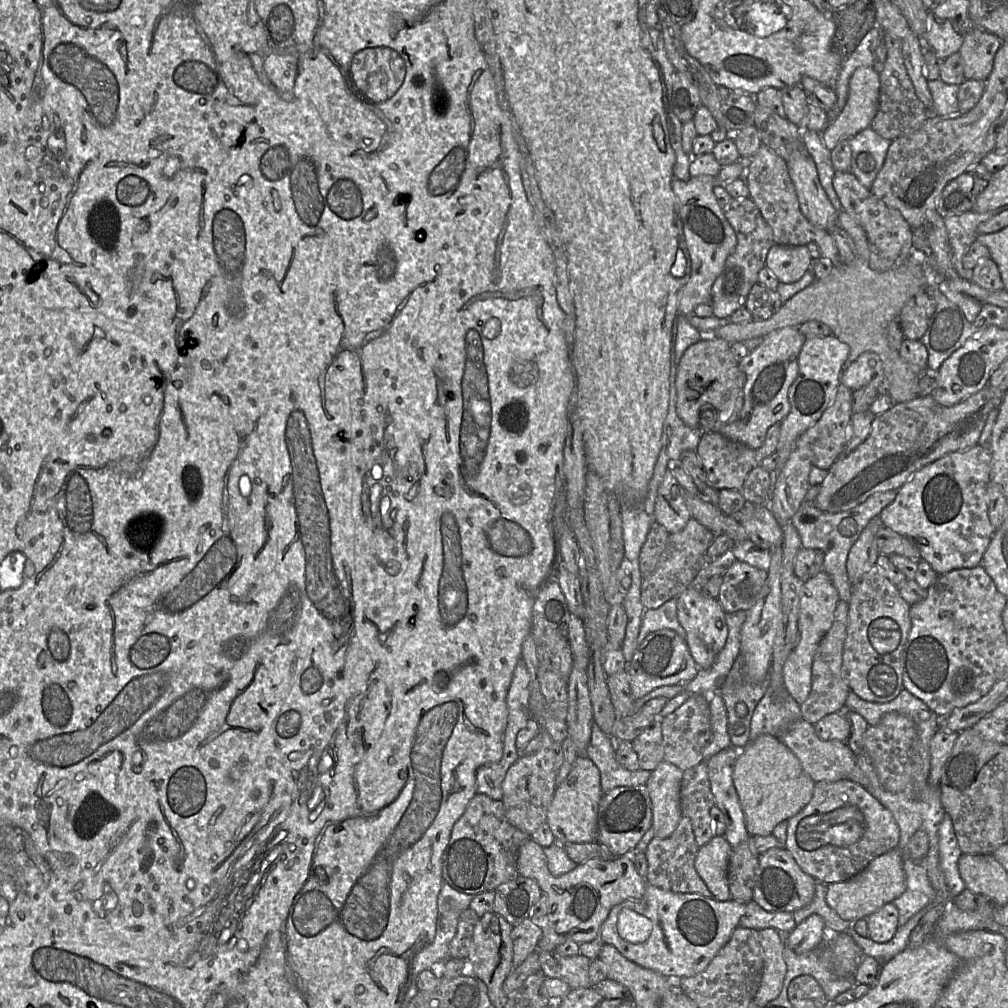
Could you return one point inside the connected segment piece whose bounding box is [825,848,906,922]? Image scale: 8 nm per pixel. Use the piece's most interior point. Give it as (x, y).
(883, 880)

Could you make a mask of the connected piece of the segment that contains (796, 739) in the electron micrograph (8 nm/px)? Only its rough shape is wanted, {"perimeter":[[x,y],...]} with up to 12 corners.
{"perimeter":[[803,718],[779,740],[814,782],[868,777],[847,742],[822,740]]}

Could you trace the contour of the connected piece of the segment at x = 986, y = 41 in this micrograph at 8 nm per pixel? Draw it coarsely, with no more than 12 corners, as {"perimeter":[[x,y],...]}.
{"perimeter":[[970,28],[958,51],[965,78],[986,81],[1001,45]]}

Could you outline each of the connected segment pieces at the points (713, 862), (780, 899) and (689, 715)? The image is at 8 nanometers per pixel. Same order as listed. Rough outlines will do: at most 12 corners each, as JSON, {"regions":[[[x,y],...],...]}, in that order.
{"regions":[[[715,835],[701,846],[695,869],[718,901],[731,899],[733,847]],[[784,847],[758,855],[752,901],[769,912],[811,902],[816,880]],[[691,694],[661,720],[664,761],[685,771],[710,743],[709,702]]]}

